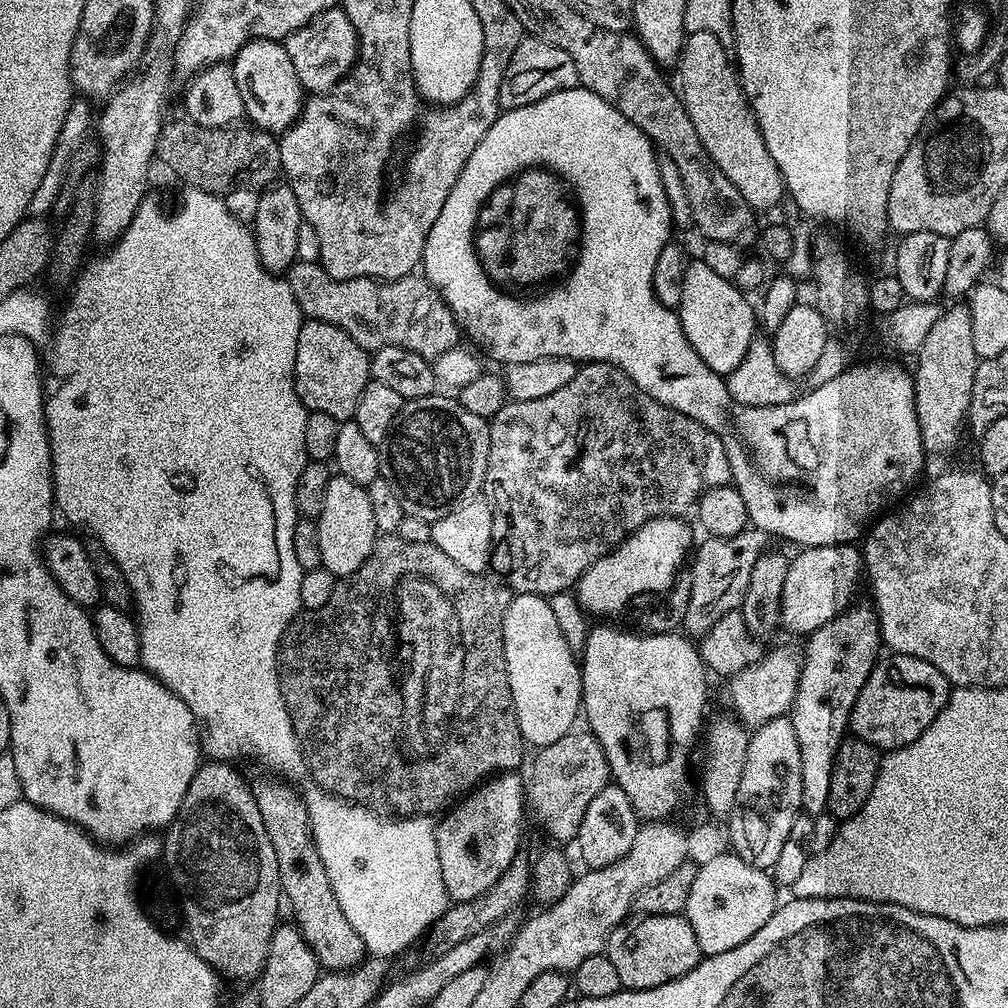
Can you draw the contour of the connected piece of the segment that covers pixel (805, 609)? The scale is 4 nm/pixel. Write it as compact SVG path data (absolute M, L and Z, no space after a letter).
M855 543L818 546L817 548L801 547L797 552L800 553L796 557L793 555L788 561L786 582L782 585L779 627L804 638L821 628L826 622L833 620L853 603L852 595L855 594L856 587L860 584L860 576L862 580L862 552Z

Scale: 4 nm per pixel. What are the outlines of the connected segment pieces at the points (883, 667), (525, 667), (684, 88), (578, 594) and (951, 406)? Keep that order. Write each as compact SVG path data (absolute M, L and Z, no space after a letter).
M901 652L881 655L852 707L851 735L877 750L903 748L948 706L949 691L948 679L930 662Z
M516 594L509 599L504 615L504 657L518 714L518 726L525 741L531 747L533 744L533 749L539 750L550 746L550 742L558 742L558 738L573 731L577 727L576 716L578 720L582 712L584 694L580 685L580 665L577 653L572 652L570 646L566 646L566 638L562 638L562 630L558 630L558 621L554 619L554 610L550 610L545 597Z
M689 32L684 38L684 48L680 51L678 69L680 68L680 84L678 92L684 101L686 114L690 114L690 122L694 122L694 130L698 130L698 138L702 138L702 146L706 154L730 178L730 182L738 188L742 198L746 200L753 210L765 210L770 206L779 204L786 193L784 179L774 166L774 158L770 158L770 150L766 150L766 142L760 133L756 115L740 89L740 77L730 59L729 49L714 38L709 32Z
M656 516L641 526L638 530L628 533L612 551L608 552L594 566L590 566L581 574L580 580L574 585L574 595L580 607L589 617L612 616L627 606L628 600L640 596L643 592L657 592L663 594L676 583L678 573L676 567L685 560L693 547L692 532L684 525L685 521L678 516Z
M956 302L943 309L914 359L917 364L912 381L914 410L918 414L924 451L940 456L959 442L960 423L972 404L972 387L976 384L978 357L974 350L974 334L970 334L970 310L967 303Z

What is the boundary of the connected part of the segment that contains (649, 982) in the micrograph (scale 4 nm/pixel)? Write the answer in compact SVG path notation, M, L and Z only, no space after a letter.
M683 915L640 916L637 924L625 922L610 934L606 955L615 966L621 985L628 990L646 990L682 978L700 965L702 953L694 930Z

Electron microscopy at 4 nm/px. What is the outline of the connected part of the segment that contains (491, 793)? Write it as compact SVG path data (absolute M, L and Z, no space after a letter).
M516 772L493 775L439 817L438 866L442 866L442 882L449 901L465 902L486 894L518 855L524 812L526 816L526 784L518 777Z

